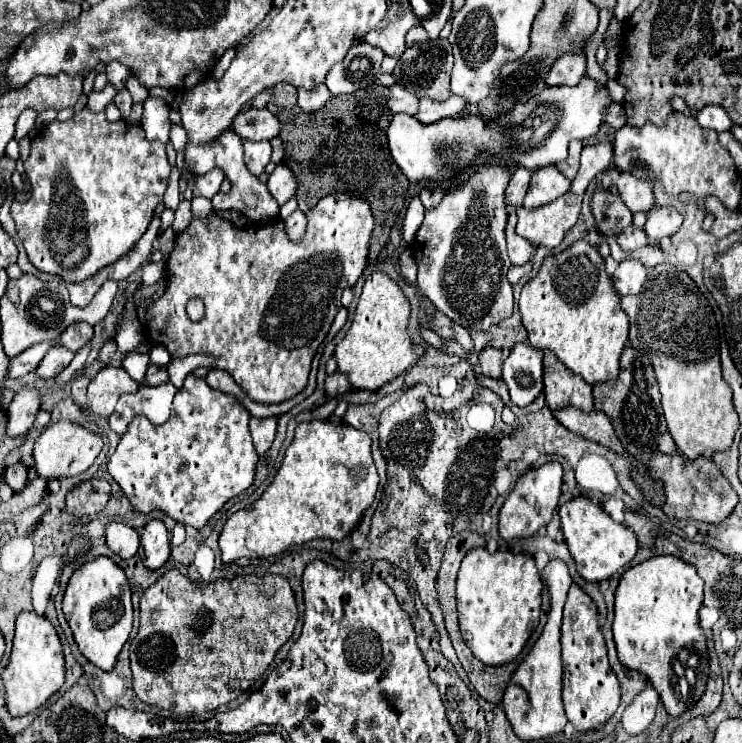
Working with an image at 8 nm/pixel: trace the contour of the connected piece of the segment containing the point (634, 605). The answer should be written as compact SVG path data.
M654 556L630 570L626 570L616 588L616 616L614 616L614 642L618 660L628 668L636 670L646 678L660 694L668 714L680 716L692 708L704 694L708 680L708 650L706 638L698 626L698 610L702 606L702 578L692 564L676 556Z

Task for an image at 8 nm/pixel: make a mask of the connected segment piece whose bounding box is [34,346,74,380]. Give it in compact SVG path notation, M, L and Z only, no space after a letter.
M56 346L44 356L44 360L40 362L40 366L36 368L34 374L40 380L50 380L50 378L58 376L72 362L72 358L74 358L74 354L68 354L68 350L64 350L64 346Z

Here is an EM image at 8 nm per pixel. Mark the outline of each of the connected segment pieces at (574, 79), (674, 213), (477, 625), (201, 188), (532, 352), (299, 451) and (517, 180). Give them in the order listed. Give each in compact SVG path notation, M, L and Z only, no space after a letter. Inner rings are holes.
M576 54L576 56L566 56L566 58L558 58L556 66L552 66L552 70L548 72L546 84L548 86L578 86L580 80L586 74L586 56L584 54Z
M654 206L648 212L648 222L644 226L650 244L658 246L664 238L672 238L682 226L682 214L674 206Z
M486 548L470 550L458 572L456 602L460 632L472 654L488 666L512 662L540 620L542 580L534 558L508 550L496 554L488 554Z
M218 168L206 172L204 176L198 176L196 184L194 184L194 196L204 196L204 198L212 200L212 196L218 194L220 184L222 184L224 178L226 178L226 174L222 170L218 170Z
M526 342L512 348L510 356L504 360L502 380L508 384L512 402L520 408L532 404L542 392L542 352L526 346Z
M326 420L298 424L274 482L248 510L238 510L224 524L218 540L222 562L270 558L294 544L306 544L314 538L346 538L372 506L378 490L378 472L370 444L372 438L368 434L346 424Z
M518 170L512 174L510 178L510 184L506 188L506 212L516 212L522 202L524 202L524 196L526 196L526 190L528 190L528 182L530 182L530 176L532 172L530 170Z

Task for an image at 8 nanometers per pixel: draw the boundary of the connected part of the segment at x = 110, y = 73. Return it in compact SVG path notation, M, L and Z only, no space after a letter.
M110 62L106 66L106 76L108 76L108 84L112 84L116 88L116 92L120 92L126 86L130 72L120 62Z

